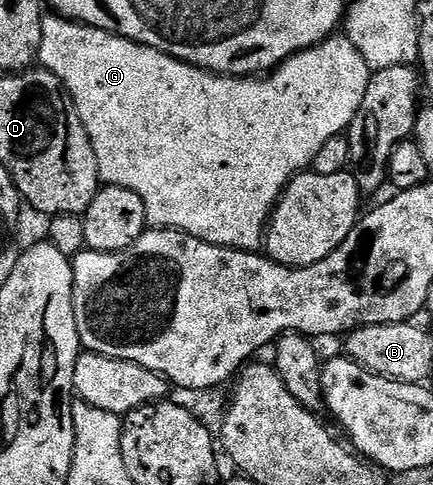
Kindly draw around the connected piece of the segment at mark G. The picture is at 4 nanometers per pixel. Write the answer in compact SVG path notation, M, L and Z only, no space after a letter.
M47 16L43 20L43 44L39 48L39 62L44 69L59 76L59 80L64 84L65 92L69 95L72 106L77 109L79 120L91 140L91 148L95 148L95 160L102 183L135 192L135 196L143 200L145 220L150 227L181 230L207 244L250 252L262 249L269 219L273 216L277 201L281 199L281 193L289 187L289 181L312 167L315 156L319 156L319 148L323 148L327 140L331 140L337 134L345 134L352 127L363 104L363 96L367 92L367 84L371 77L368 64L363 60L363 56L359 56L359 48L355 48L355 44L351 44L347 36L328 38L319 45L296 54L288 61L282 62L268 76L229 78L225 74L212 74L209 70L200 70L197 66L180 62L178 58L150 46L132 42L117 34L109 34L106 30L97 30L94 26L70 22L68 18L60 16Z

